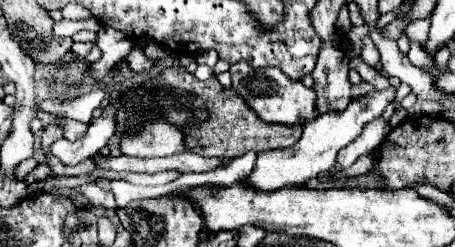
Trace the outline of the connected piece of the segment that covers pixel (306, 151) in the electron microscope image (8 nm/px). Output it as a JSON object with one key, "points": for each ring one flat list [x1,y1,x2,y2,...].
{"points":[[388,86,384,90,370,90,358,98,352,98,346,110,332,110,326,114,320,114,316,120,308,122,304,126,302,138,290,146,290,148,280,148,280,150,270,150,270,152,260,152,256,166,252,174,248,176,250,184,262,190,274,190,282,186,302,186,308,178,318,176,320,172,328,172,334,166,336,154,340,148,348,146,354,142,364,126,376,118,382,116,386,106,396,98,396,86]]}

